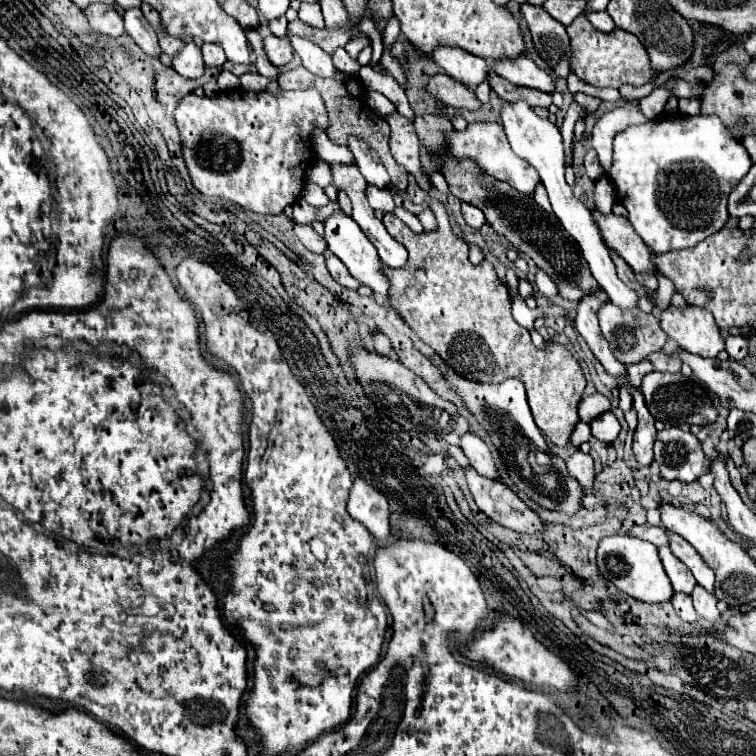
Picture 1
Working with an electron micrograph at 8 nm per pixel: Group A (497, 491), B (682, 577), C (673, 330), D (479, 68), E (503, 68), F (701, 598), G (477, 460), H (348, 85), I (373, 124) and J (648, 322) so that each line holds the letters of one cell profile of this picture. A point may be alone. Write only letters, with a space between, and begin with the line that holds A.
A
B
C
D
E
F
G
H I
J

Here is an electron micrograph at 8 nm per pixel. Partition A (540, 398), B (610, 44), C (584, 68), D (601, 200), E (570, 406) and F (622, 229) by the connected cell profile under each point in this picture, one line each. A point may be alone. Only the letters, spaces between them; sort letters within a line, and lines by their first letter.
A E
B C
D
F

